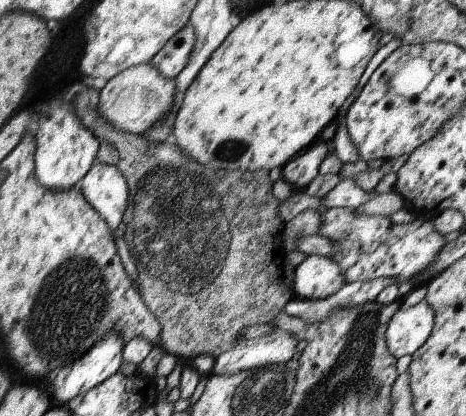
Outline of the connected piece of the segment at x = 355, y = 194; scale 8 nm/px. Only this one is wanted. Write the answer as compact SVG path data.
M341 178L340 182L327 195L322 197L322 204L326 208L348 207L358 208L370 199L381 195L377 190L365 191L351 178Z

